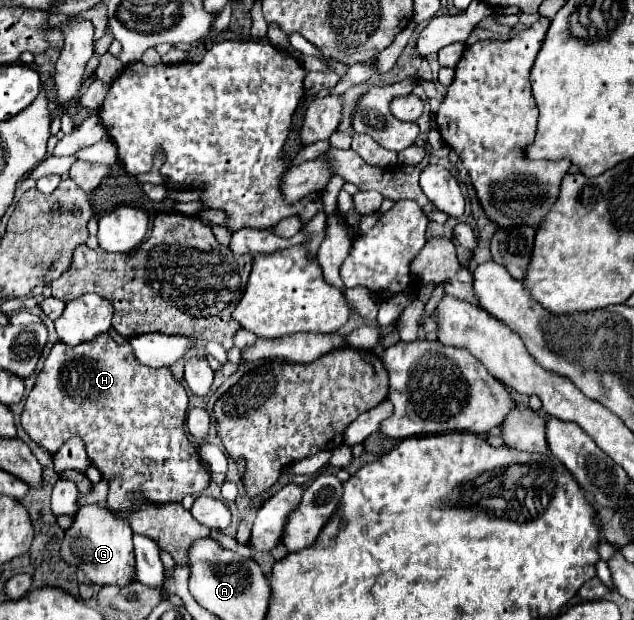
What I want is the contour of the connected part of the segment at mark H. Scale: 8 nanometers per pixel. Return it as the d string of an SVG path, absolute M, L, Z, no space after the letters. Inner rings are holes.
M101 332L93 340L77 346L57 342L51 348L27 396L21 426L49 454L55 454L73 436L83 438L91 462L97 464L103 478L109 478L109 506L129 510L133 492L141 492L149 502L181 502L187 494L197 496L209 484L209 470L201 464L193 442L187 438L185 414L187 392L169 368L147 368L139 364L129 344L117 344L107 332Z

